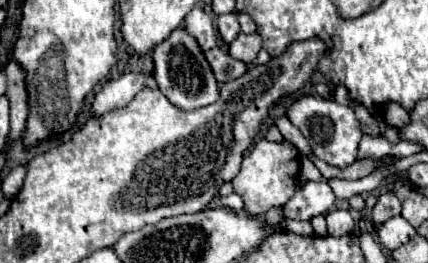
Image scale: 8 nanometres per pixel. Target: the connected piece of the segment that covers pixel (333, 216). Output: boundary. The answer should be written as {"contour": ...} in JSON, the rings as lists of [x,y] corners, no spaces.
{"contour":[[[331,210],[329,214],[325,214],[325,220],[329,236],[345,236],[351,234],[355,228],[355,220],[347,210]]]}

